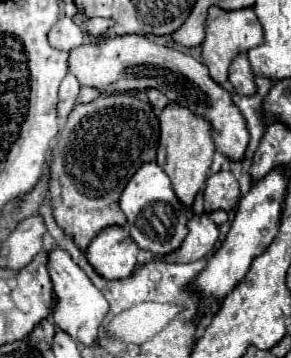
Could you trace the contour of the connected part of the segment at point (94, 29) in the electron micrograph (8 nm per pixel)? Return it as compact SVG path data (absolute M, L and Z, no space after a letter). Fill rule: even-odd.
M88 18L86 20L86 34L92 36L94 40L100 40L116 22L112 18Z

